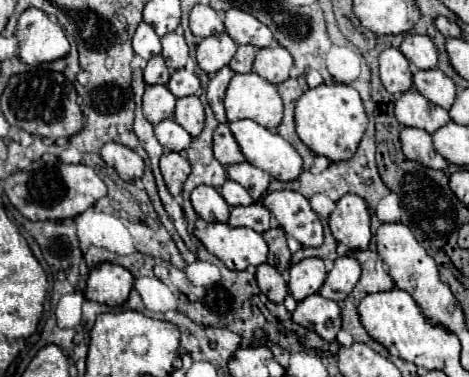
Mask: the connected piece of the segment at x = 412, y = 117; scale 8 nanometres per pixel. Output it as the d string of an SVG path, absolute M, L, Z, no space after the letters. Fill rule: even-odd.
M416 89L404 91L394 101L394 115L400 125L404 127L418 127L428 133L438 131L450 121L450 115L446 109L436 107L426 97L422 97Z

